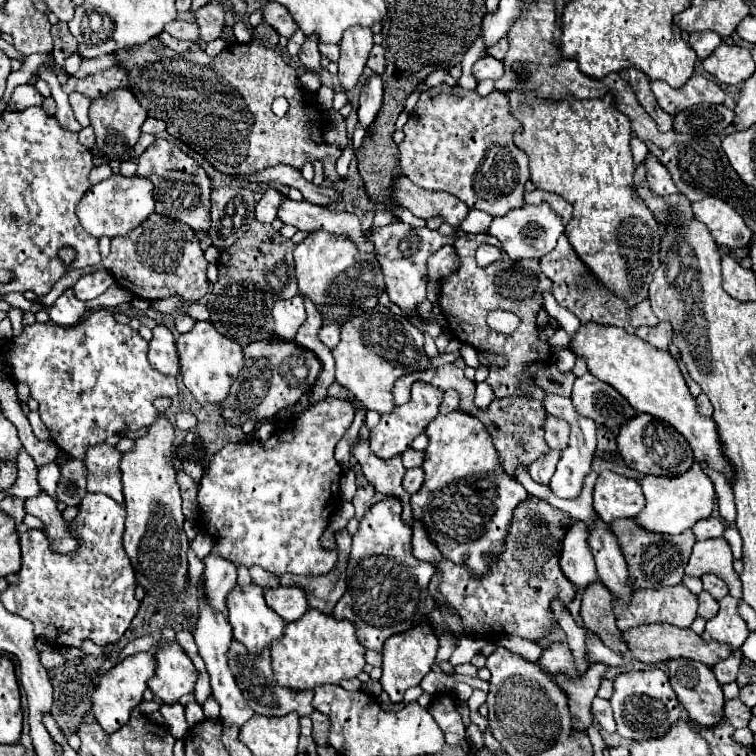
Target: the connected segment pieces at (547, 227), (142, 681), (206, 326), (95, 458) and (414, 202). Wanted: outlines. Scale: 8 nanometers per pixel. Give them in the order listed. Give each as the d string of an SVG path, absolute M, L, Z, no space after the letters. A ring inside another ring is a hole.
M525 203L523 207L509 211L509 215L493 219L493 223L489 227L489 233L501 241L503 249L507 251L507 255L511 259L523 259L523 257L541 259L543 255L547 255L555 247L557 237L563 231L565 231L565 227L563 227L561 219L553 213L553 209L547 203L539 203L539 205Z
M135 653L119 661L115 667L111 667L107 673L101 675L97 689L93 691L93 713L99 725L107 731L113 733L119 727L123 727L129 721L131 709L143 699L143 693L147 689L147 681L155 675L157 669L157 659L155 653Z
M197 321L189 333L181 333L177 337L177 353L183 383L201 405L221 405L229 395L231 383L237 379L241 367L245 365L243 347L231 339L225 339L225 335L221 335L209 321Z
M95 445L87 451L87 491L105 493L117 503L125 503L123 485L121 485L121 451L109 445Z
M405 177L397 181L397 187L393 189L393 199L397 199L401 207L411 209L413 215L421 219L441 217L445 223L449 223L455 229L461 227L463 219L469 213L469 207L461 203L455 195L443 191L427 191L423 187L417 187Z

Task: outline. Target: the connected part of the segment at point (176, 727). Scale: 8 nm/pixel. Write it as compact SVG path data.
M177 703L177 705L161 705L159 713L163 715L165 725L167 725L167 729L171 731L171 734L177 740L184 739L185 731L189 729L185 718L184 706L181 703Z

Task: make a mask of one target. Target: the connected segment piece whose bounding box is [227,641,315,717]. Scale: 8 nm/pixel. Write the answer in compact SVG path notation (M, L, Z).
M237 641L231 643L229 647L229 667L237 679L237 685L243 689L245 693L245 699L249 703L249 707L255 711L255 713L261 713L261 715L275 715L275 717L283 717L291 711L297 711L299 715L311 715L315 711L313 707L313 691L287 691L283 687L279 687L273 679L273 669L271 669L271 657L269 657L269 651L265 649L261 653L261 657L253 657L249 655L249 651L245 651L243 645L239 645Z

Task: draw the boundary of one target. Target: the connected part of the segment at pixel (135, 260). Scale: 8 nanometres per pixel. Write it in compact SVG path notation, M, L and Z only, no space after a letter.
M151 215L151 219L143 221L137 229L133 229L125 237L111 239L111 253L109 257L101 259L97 267L87 267L87 269L75 269L73 273L67 273L61 277L61 281L53 287L53 291L39 301L45 307L51 307L51 303L67 289L77 283L79 277L83 277L87 271L97 271L97 269L107 269L115 275L117 283L131 291L137 297L143 299L161 299L171 293L181 295L187 303L199 301L209 287L209 279L205 275L207 261L203 257L203 249L199 245L197 235L185 227L181 221L173 221L163 215Z

